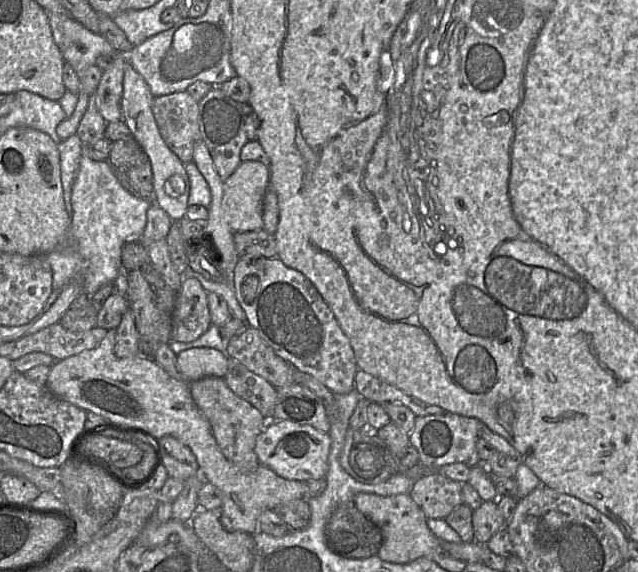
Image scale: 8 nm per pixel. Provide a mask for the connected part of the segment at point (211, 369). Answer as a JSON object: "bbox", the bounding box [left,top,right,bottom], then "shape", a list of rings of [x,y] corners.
{"bbox":[177,347,228,382],"shape":[[[195,347],[177,354],[177,364],[190,382],[203,377],[224,378],[228,368],[228,358],[219,350]]]}

